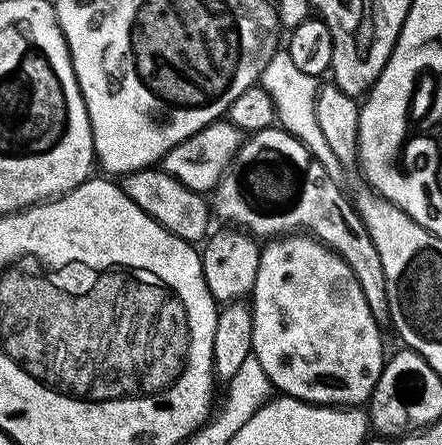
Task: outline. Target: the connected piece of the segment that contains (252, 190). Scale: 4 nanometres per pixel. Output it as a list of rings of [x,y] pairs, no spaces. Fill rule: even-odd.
[[[270,128],[258,130],[250,133],[242,141],[237,149],[237,156],[229,166],[229,171],[218,180],[217,185],[211,191],[211,210],[222,218],[222,223],[233,228],[244,228],[248,233],[261,240],[276,240],[282,236],[304,232],[317,241],[324,244],[328,250],[333,250],[346,262],[355,276],[359,280],[359,288],[363,288],[367,304],[375,316],[375,320],[381,324],[388,319],[389,301],[385,295],[385,277],[383,276],[383,260],[379,260],[379,251],[375,248],[375,240],[367,232],[367,228],[361,217],[357,215],[357,207],[353,205],[350,195],[344,194],[342,187],[327,176],[324,167],[314,160],[307,161],[305,171],[301,174],[298,182],[293,182],[289,186],[289,195],[281,202],[281,182],[271,175],[265,174],[262,178],[257,178],[252,182],[249,179],[249,158],[305,158],[307,154],[305,146],[288,131],[282,128]]]

